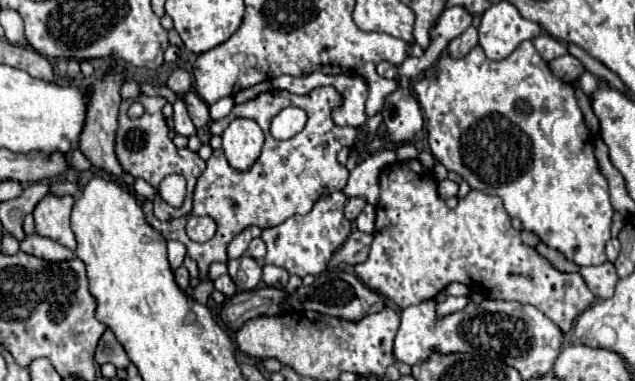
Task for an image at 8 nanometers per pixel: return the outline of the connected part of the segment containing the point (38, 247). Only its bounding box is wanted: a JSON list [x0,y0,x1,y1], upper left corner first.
[21,232,75,262]

